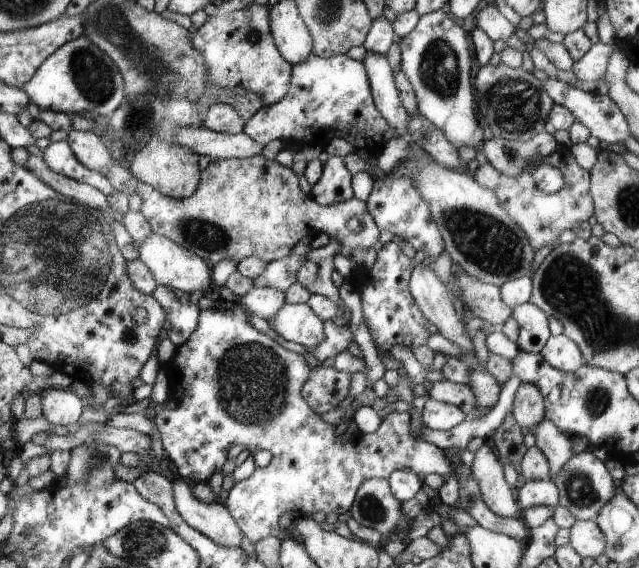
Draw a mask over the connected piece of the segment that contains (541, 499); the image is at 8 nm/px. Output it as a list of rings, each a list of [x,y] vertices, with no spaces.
[[[553,479],[527,481],[520,486],[517,493],[517,504],[522,510],[533,506],[555,508],[559,505],[559,490]]]

